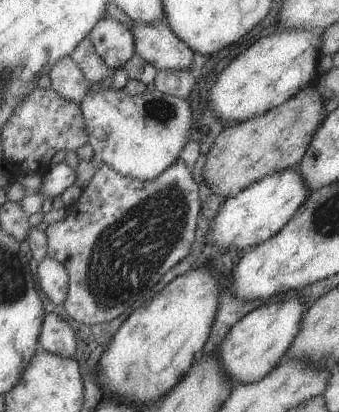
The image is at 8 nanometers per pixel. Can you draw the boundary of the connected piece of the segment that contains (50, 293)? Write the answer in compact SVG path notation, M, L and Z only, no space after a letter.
M46 255L37 264L37 282L53 304L64 304L68 294L69 276L67 270L57 260Z

